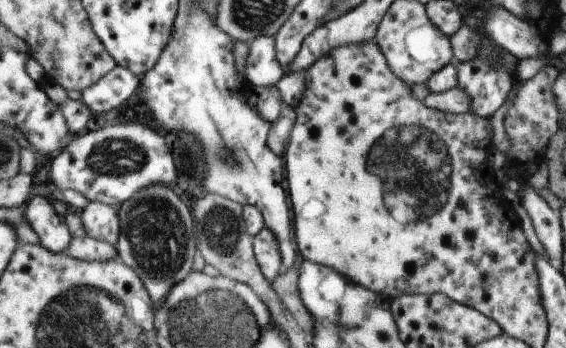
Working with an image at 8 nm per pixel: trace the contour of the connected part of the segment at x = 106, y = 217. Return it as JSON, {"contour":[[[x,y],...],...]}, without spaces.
{"contour":[[[91,202],[81,211],[86,233],[97,240],[117,245],[122,235],[122,218],[119,210],[103,202]]]}

